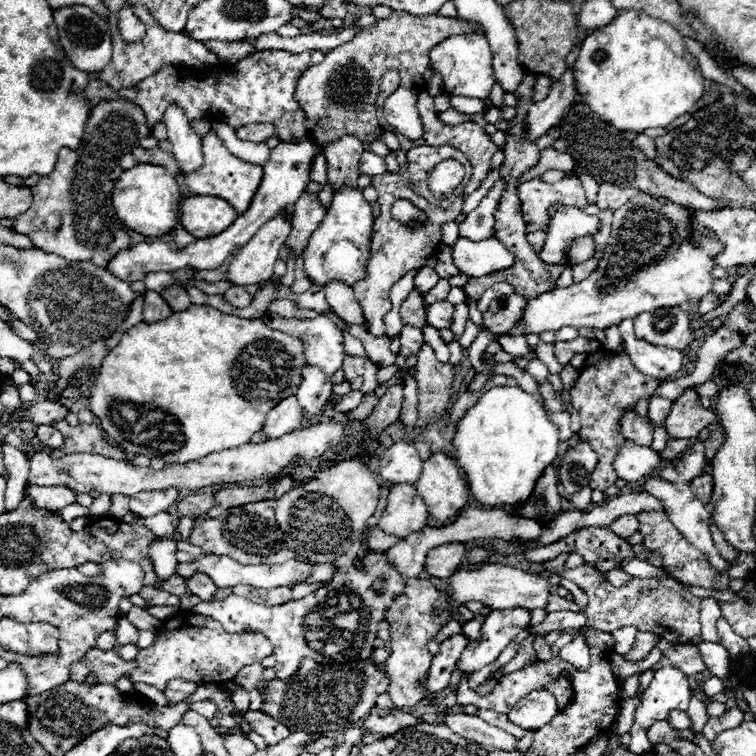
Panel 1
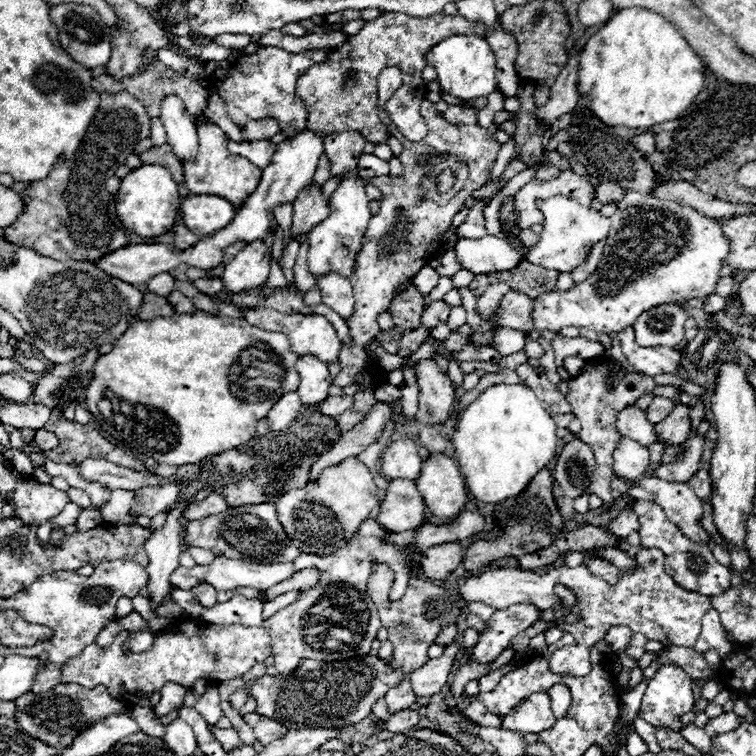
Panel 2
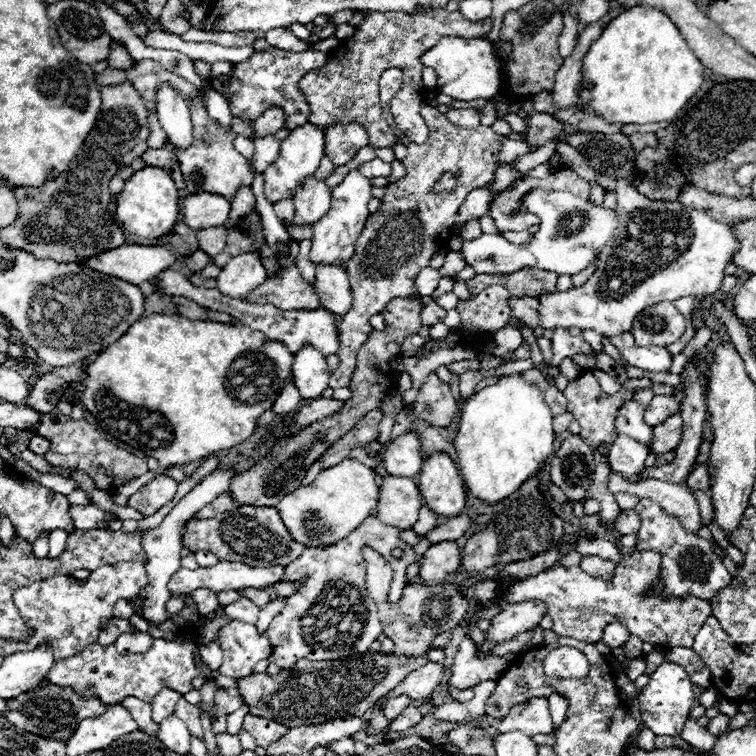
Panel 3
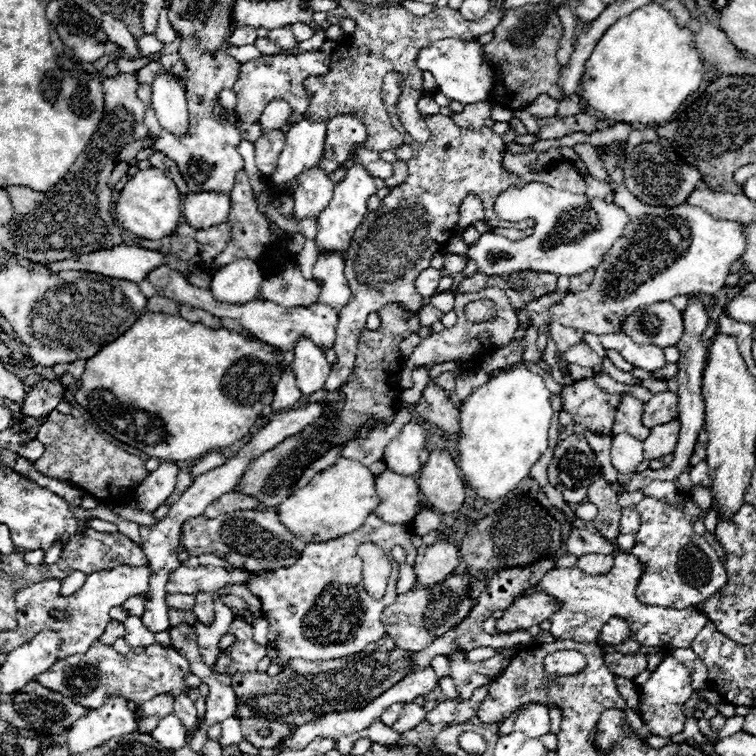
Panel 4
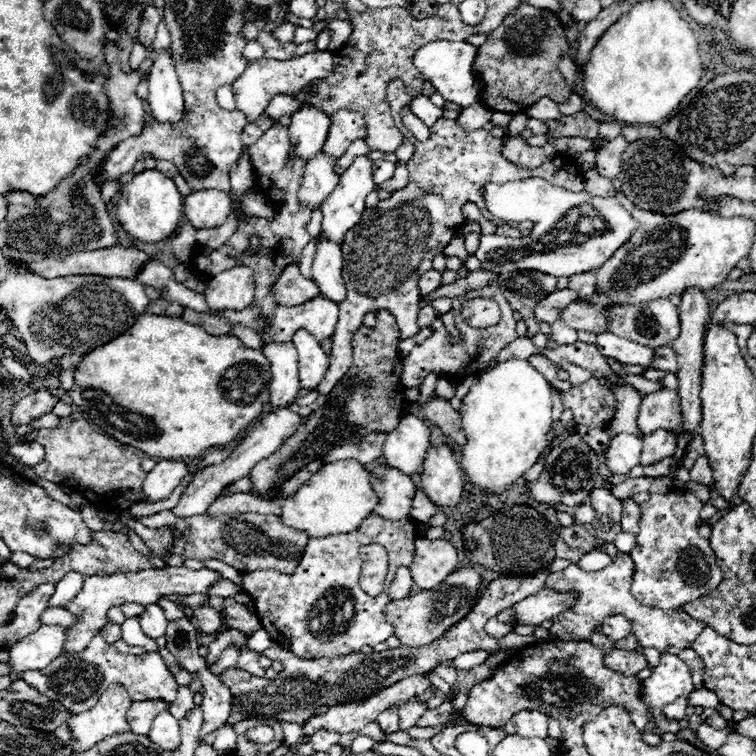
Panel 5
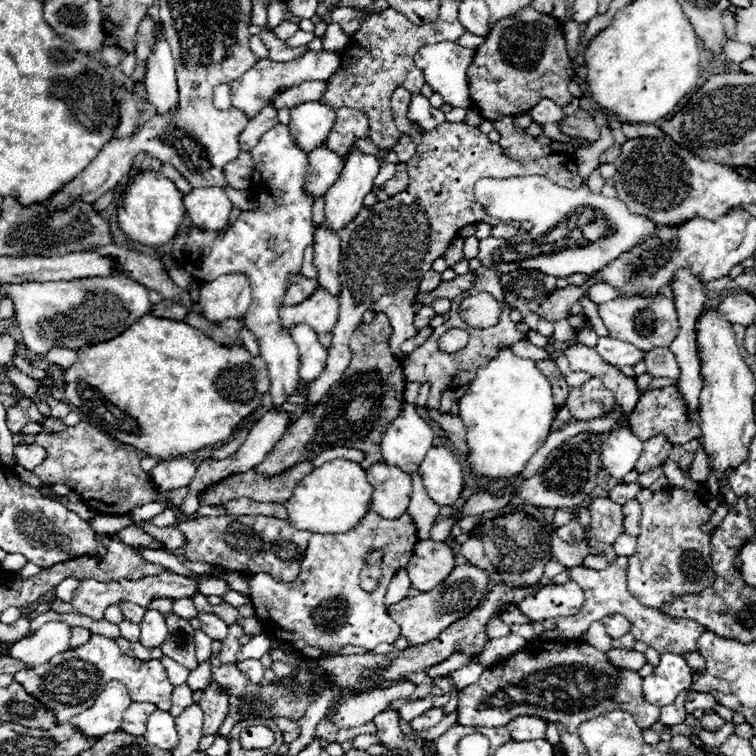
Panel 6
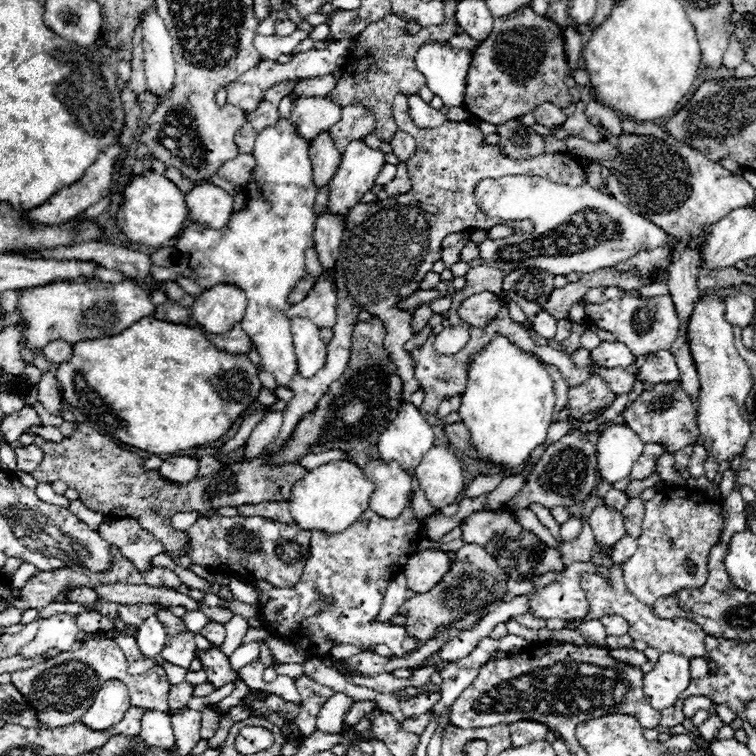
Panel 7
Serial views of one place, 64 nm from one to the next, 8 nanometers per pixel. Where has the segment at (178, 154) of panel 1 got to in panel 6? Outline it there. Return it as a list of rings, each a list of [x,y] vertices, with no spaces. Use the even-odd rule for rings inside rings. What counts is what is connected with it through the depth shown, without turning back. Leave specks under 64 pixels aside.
[[[162,38],[154,44],[154,52],[148,56],[148,70],[144,76],[148,102],[156,114],[168,114],[178,106],[178,82],[174,70],[174,58],[170,54],[168,40]]]

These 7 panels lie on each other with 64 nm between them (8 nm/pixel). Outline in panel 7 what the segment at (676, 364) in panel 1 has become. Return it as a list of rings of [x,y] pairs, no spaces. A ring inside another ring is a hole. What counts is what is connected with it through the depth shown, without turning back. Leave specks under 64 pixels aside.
[[[600,342],[600,346],[592,350],[592,358],[606,368],[626,368],[636,362],[636,356],[622,342]]]

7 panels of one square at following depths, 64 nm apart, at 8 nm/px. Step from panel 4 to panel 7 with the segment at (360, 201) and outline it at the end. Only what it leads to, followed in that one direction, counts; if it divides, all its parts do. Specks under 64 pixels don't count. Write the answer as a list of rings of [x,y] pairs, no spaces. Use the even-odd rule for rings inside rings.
[[[362,140],[350,142],[342,154],[338,176],[334,176],[330,182],[330,214],[346,218],[348,212],[360,202],[360,198],[372,190],[382,166],[384,154],[380,150],[368,148]]]

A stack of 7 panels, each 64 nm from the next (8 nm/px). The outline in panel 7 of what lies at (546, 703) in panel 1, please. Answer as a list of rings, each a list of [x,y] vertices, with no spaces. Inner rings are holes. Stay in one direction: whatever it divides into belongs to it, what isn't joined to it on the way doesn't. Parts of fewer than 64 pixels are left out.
[[[520,720],[520,722],[512,722],[508,724],[510,728],[510,736],[512,736],[512,744],[514,746],[524,746],[536,740],[544,740],[548,728],[540,722],[532,722],[532,720]]]

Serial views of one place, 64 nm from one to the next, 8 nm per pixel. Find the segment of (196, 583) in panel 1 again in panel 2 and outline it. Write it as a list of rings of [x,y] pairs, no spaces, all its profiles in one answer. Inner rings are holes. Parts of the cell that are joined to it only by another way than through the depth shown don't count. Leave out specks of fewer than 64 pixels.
[[[200,582],[198,586],[194,586],[192,592],[194,592],[196,598],[202,602],[202,606],[214,606],[214,604],[216,604],[216,590],[214,590],[214,586],[210,586],[210,584]]]

